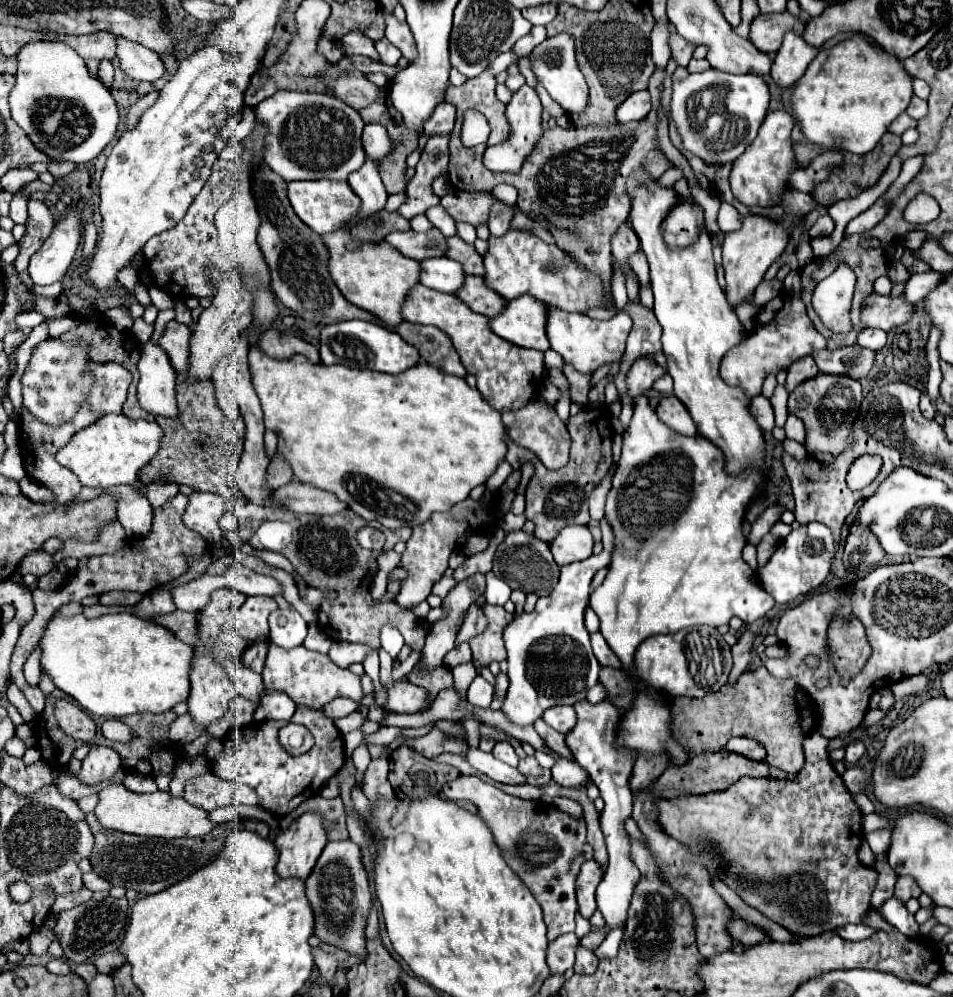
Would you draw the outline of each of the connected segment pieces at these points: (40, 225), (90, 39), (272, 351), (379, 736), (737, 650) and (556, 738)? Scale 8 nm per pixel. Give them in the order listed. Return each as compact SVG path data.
M28 199L28 221L26 221L26 233L20 239L20 255L16 259L16 269L20 273L20 279L32 289L32 283L28 281L28 261L30 257L42 247L42 243L50 237L54 229L54 217L46 203Z
M98 31L92 35L82 37L68 37L58 35L58 41L64 41L70 45L82 59L108 59L112 61L116 57L116 37L108 31Z
M276 329L264 331L260 335L260 345L262 345L264 353L268 353L270 357L276 357L276 359L290 359L294 355L304 355L312 363L320 363L320 353L318 353L318 349L314 345L306 343L300 337L280 333Z
M380 727L376 733L368 735L364 741L370 745L370 743L376 743L376 745L390 745L394 739L398 739L398 729L396 727Z
M746 631L738 643L732 647L732 655L734 655L734 667L730 671L730 677L728 677L728 685L736 683L738 677L748 669L748 663L752 659L752 650L754 644L754 635L750 631Z
M542 719L534 723L534 729L538 731L538 735L544 739L544 743L546 743L556 755L560 755L560 757L564 757L564 759L570 759L570 749L566 747L566 743L564 743L564 735L562 735L560 731L548 727Z

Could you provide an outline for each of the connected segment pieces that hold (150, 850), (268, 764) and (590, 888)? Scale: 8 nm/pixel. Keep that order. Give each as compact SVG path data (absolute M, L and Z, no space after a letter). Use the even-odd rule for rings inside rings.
M94 811L86 815L86 821L88 821L88 825L94 833L94 839L96 839L92 855L90 855L94 871L100 877L108 879L112 885L122 885L126 889L136 889L142 895L164 891L170 885L186 879L188 873L194 873L202 865L208 865L210 861L214 861L216 855L220 853L220 849L224 847L226 837L230 833L238 831L238 829L254 831L256 835L260 835L264 839L268 839L268 835L270 835L270 829L266 827L266 823L252 820L246 820L245 823L216 825L210 835L196 837L196 839L152 839L152 837L140 837L140 835L110 831L110 829L104 829L98 823ZM208 851L210 851L210 857L208 857Z
M296 709L292 723L300 723L310 729L316 743L314 747L300 757L288 755L278 743L278 729L286 725L286 721L258 721L244 727L234 727L222 739L224 753L220 755L220 773L214 773L220 779L246 783L256 789L260 799L260 807L270 811L272 815L288 815L302 801L312 795L318 795L322 785L338 773L344 763L344 741L342 733L336 729L332 719L324 717L322 711L316 709Z
M586 861L576 879L576 895L578 895L578 911L582 917L590 919L596 911L596 887L604 869L596 861Z

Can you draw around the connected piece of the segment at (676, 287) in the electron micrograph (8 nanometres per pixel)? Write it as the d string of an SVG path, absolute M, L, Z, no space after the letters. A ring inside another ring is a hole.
M636 169L630 175L628 195L632 203L632 229L640 235L640 249L650 263L654 313L662 325L662 349L668 359L668 373L674 379L676 397L690 411L700 435L724 451L728 473L736 475L748 467L760 467L764 471L764 437L754 417L748 413L750 399L742 389L726 385L718 375L722 357L744 341L746 335L718 285L712 259L712 237L702 229L698 241L686 249L670 249L664 243L660 225L678 205L680 195L672 187L660 187L646 169Z

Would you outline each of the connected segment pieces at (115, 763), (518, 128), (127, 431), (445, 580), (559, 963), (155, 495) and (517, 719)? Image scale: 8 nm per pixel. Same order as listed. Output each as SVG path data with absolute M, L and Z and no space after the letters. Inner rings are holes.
M92 747L82 761L82 769L74 773L86 785L98 785L100 781L116 775L122 769L120 755L112 747Z
M524 85L518 93L512 95L512 101L506 107L506 117L510 123L510 135L506 137L506 141L486 149L484 165L486 169L496 173L518 173L524 159L528 157L528 153L532 153L542 135L542 103L538 99L538 93L530 85Z
M104 415L100 421L82 429L72 441L56 453L56 461L70 467L82 485L110 489L114 485L132 483L138 471L158 453L164 431L160 425L144 419L128 419L126 415Z
M442 577L440 581L436 581L436 583L432 585L432 595L438 595L438 597L444 599L454 585L456 585L456 581L454 581L452 577Z
M574 933L560 935L556 941L548 945L548 967L550 975L560 975L574 965L574 953L578 947L578 937Z
M170 483L170 485L152 485L152 487L148 487L148 495L146 497L150 501L160 501L160 507L164 507L176 495L178 495L178 485Z
M606 519L600 521L604 551L584 561L564 565L554 591L548 597L540 597L532 613L516 615L504 631L510 689L502 711L514 723L528 725L540 719L548 707L574 705L586 697L590 687L598 683L600 663L596 661L590 647L590 635L584 625L584 611L588 607L592 577L598 569L610 565L614 549L614 533L606 523Z

